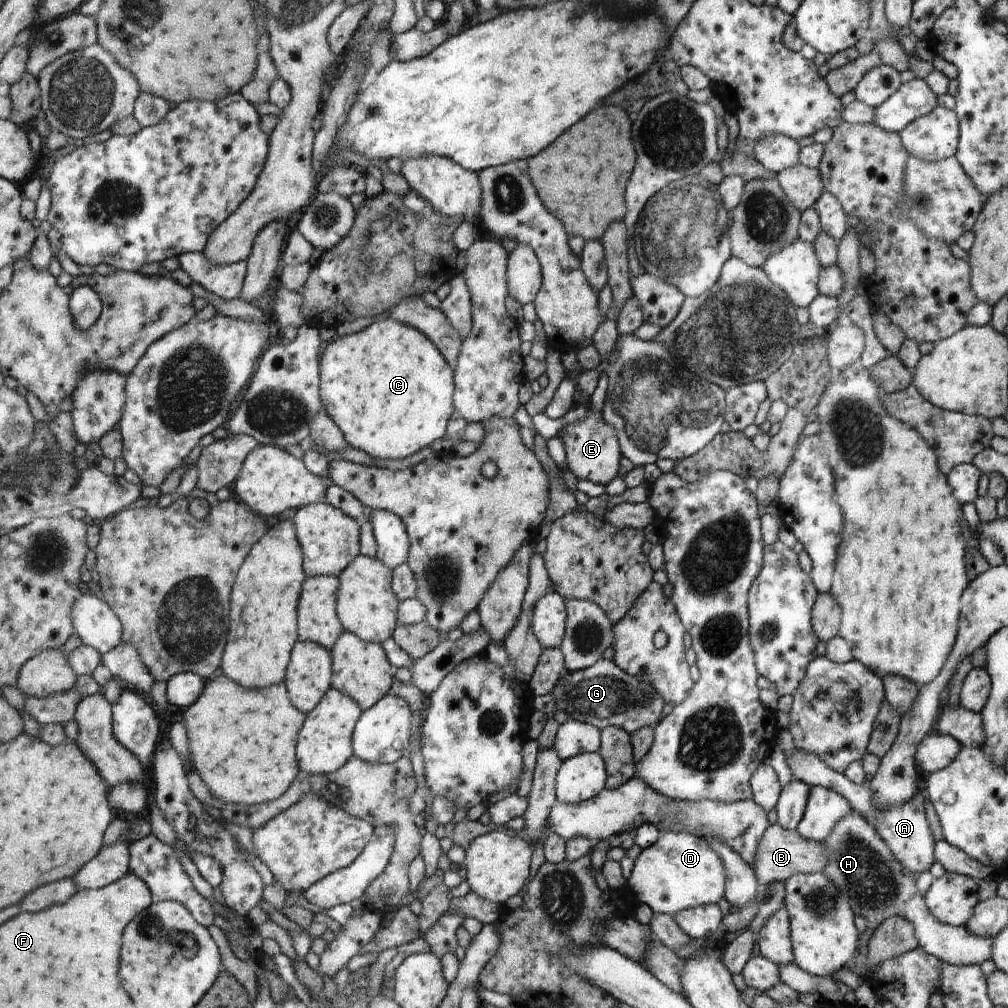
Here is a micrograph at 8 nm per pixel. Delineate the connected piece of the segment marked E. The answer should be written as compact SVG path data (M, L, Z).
M590 406L586 418L564 426L561 433L562 442L566 447L567 470L571 471L573 476L602 484L604 487L616 478L623 454L619 446L618 434L603 420L601 412L597 412Z

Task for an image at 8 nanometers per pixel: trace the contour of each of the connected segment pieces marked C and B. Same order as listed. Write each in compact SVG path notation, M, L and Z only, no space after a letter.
M386 318L386 320L378 320L374 324L370 324L364 330L356 332L356 334L348 334L348 336L340 336L333 338L329 343L322 346L319 358L320 368L320 399L325 412L329 415L329 418L340 428L346 443L349 447L362 450L372 457L378 459L395 459L406 460L426 447L442 438L444 436L444 430L446 430L446 424L448 424L448 418L452 416L454 412L455 404L452 404L452 394L454 392L455 380L452 380L452 368L448 366L448 362L442 357L442 354L438 351L438 348L430 342L430 340L416 330L411 328L402 322L396 322L394 318Z
M778 824L767 829L752 868L758 885L767 886L776 882L785 882L797 874L823 873L827 867L828 854L823 844L802 838L797 830L788 830Z

